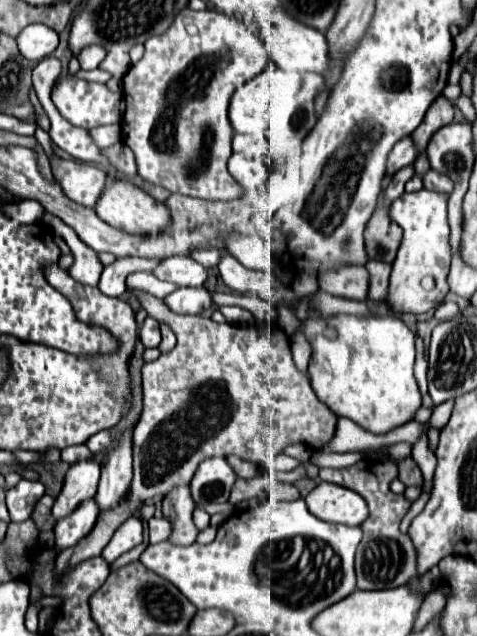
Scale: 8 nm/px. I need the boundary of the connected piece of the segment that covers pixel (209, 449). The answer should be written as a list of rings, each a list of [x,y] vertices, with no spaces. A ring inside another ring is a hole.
[[[135,291],[149,317],[173,329],[177,345],[153,363],[145,363],[143,375],[143,413],[133,431],[133,481],[125,499],[99,515],[93,531],[77,545],[65,549],[57,557],[57,573],[67,573],[77,563],[101,555],[115,529],[129,519],[135,509],[155,495],[167,495],[171,489],[191,481],[199,463],[211,457],[237,455],[239,459],[259,463],[265,453],[283,453],[285,447],[303,443],[311,449],[323,449],[335,435],[337,415],[329,411],[313,393],[309,377],[297,369],[291,357],[291,341],[281,327],[271,325],[231,325],[215,323],[207,317],[173,315],[163,301],[149,293]]]

